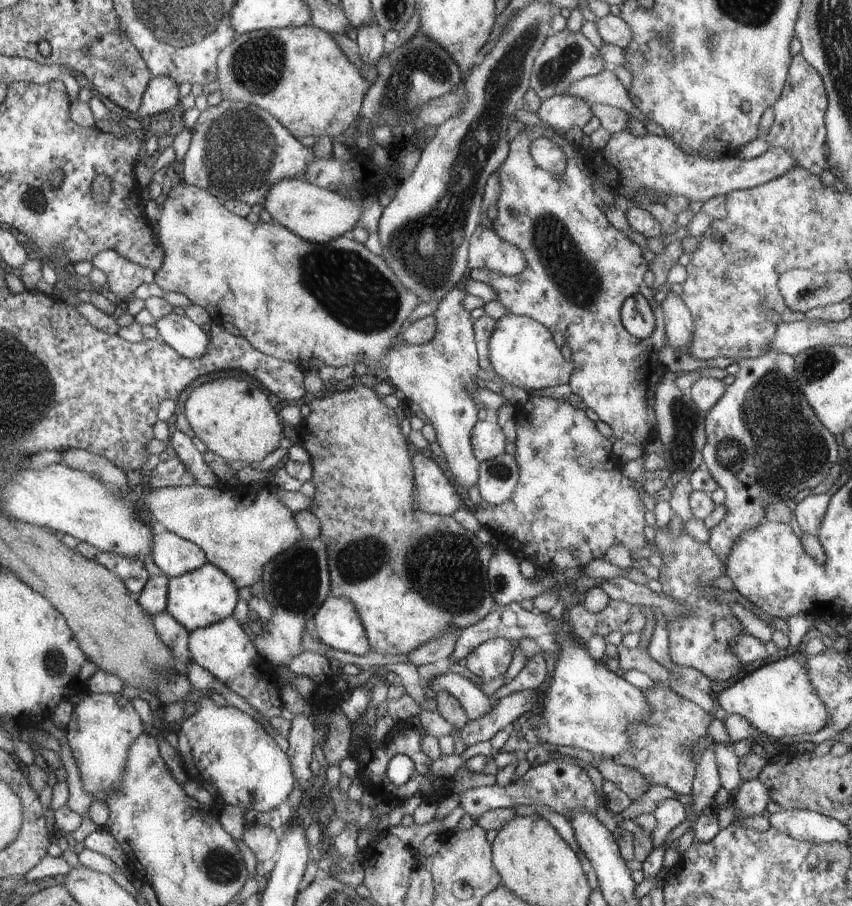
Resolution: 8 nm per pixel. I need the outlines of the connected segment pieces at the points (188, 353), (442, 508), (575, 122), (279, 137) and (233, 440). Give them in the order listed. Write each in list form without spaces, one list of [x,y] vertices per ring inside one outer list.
[[[175,312],[159,318],[153,324],[158,331],[159,339],[171,345],[180,356],[188,360],[200,358],[208,352],[208,336],[206,332],[194,324],[186,314],[178,316]]]
[[[414,449],[412,464],[415,466],[416,508],[438,515],[451,515],[460,510],[460,494],[434,460],[424,456],[422,450]]]
[[[568,94],[551,96],[541,101],[537,113],[542,122],[564,131],[571,126],[583,129],[594,116],[590,102],[584,102],[584,100],[568,96]]]
[[[223,100],[217,105],[210,105],[200,113],[191,134],[188,152],[182,161],[180,181],[184,181],[188,186],[208,190],[221,202],[236,200],[245,202],[251,207],[254,204],[265,206],[268,190],[276,182],[287,178],[302,178],[302,174],[308,172],[308,164],[316,158],[312,154],[312,148],[300,144],[271,112],[240,101]]]
[[[232,374],[194,388],[184,408],[183,414],[195,436],[206,444],[208,451],[216,453],[227,462],[238,460],[253,466],[255,462],[262,462],[272,450],[276,450],[282,438],[282,422],[270,406],[264,390],[258,384],[236,378]]]

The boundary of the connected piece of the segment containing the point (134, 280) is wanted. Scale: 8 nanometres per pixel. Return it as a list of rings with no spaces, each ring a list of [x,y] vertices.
[[[104,250],[91,260],[94,268],[100,268],[107,276],[107,286],[118,298],[128,298],[140,284],[154,282],[155,271],[143,268],[114,250]]]

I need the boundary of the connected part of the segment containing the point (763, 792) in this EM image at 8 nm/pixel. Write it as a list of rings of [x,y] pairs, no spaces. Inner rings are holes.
[[[760,780],[743,781],[738,788],[738,794],[734,797],[734,806],[748,814],[748,817],[767,814],[766,806],[770,798],[766,786]]]

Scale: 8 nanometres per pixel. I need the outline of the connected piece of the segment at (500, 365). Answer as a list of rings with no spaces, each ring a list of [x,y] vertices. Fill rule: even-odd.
[[[504,315],[495,324],[489,339],[489,360],[498,376],[513,387],[538,390],[566,384],[574,372],[573,360],[566,360],[552,339],[551,329],[522,315]]]

